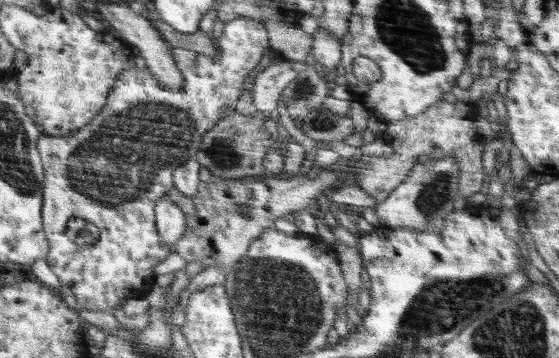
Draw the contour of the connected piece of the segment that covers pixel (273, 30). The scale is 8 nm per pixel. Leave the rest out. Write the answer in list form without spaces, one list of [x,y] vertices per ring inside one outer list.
[[[269,17],[265,22],[268,42],[274,53],[285,56],[295,62],[305,62],[312,51],[313,36],[305,33],[291,23],[285,23],[279,17]]]

